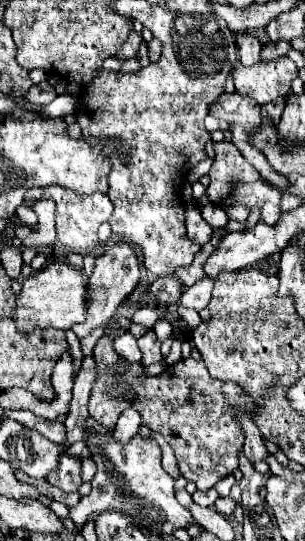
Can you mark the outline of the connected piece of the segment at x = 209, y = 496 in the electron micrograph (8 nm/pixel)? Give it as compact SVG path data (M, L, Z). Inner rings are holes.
M210 488L210 490L206 490L206 492L196 490L196 492L192 494L192 498L194 498L194 502L200 504L200 506L212 506L212 504L216 502L216 498L218 498L218 492L216 492L214 488Z

